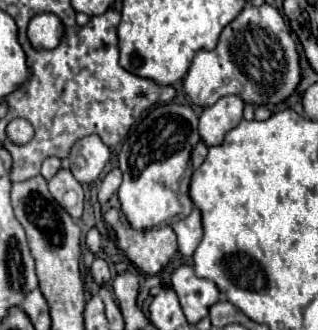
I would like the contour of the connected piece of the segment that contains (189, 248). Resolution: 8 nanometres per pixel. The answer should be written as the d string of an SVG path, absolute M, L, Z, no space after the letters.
M197 209L191 211L191 215L183 221L177 221L171 225L175 235L177 235L177 243L179 243L179 253L185 257L191 257L193 251L197 249L199 241L201 241L201 213Z

